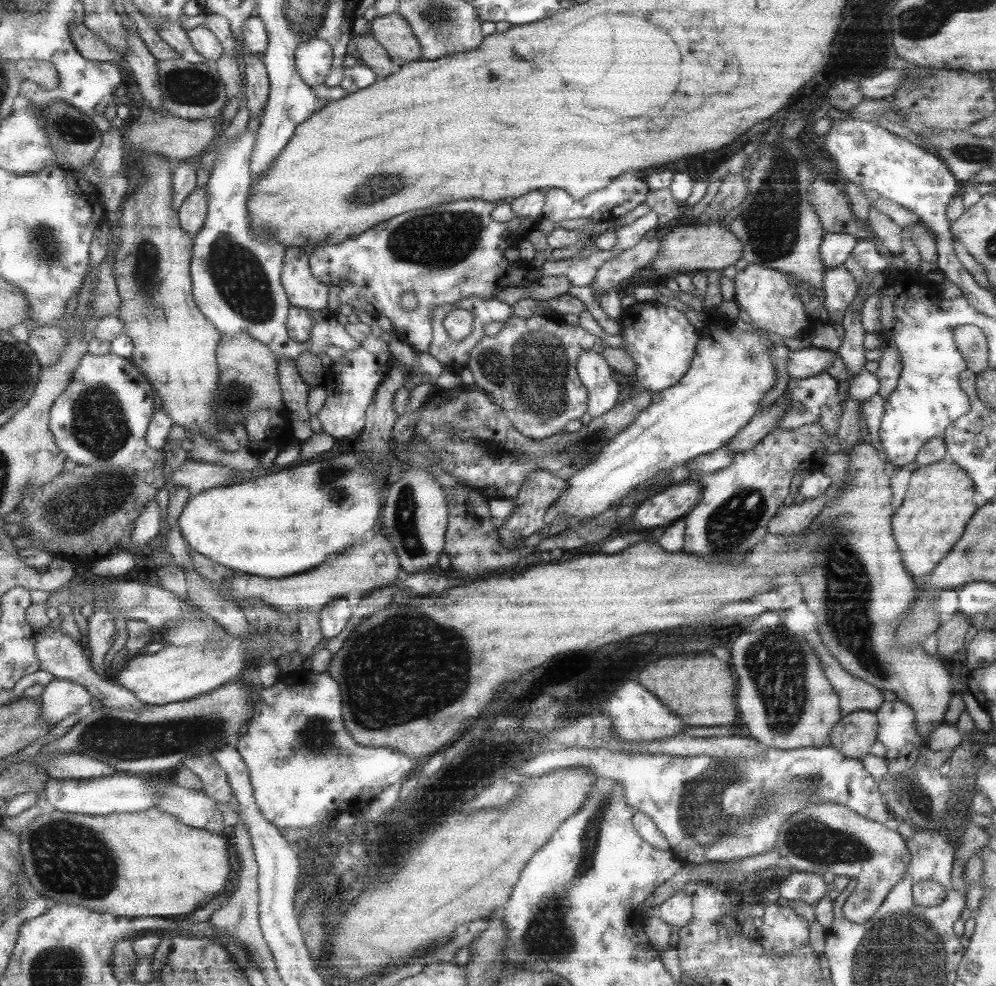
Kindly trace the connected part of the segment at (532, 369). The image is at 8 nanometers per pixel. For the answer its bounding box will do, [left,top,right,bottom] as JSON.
[468,312,605,440]

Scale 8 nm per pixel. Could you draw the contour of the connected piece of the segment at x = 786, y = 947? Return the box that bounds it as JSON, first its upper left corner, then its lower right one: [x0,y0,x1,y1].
[758,902,809,953]

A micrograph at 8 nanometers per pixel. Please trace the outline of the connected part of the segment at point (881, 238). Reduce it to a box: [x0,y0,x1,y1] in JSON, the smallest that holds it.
[867,208,903,255]

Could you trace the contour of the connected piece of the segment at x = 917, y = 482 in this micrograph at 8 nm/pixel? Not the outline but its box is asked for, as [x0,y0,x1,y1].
[891,460,976,578]

